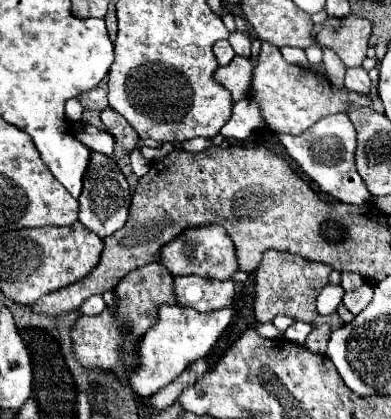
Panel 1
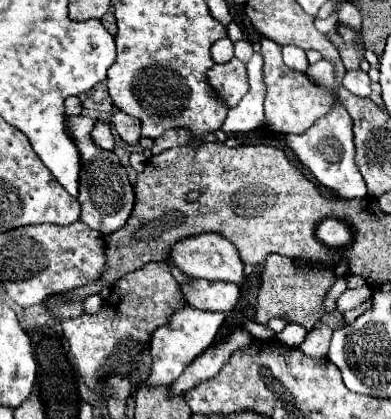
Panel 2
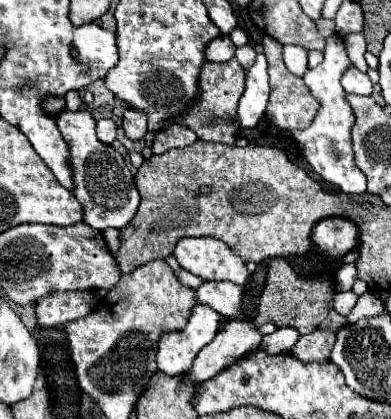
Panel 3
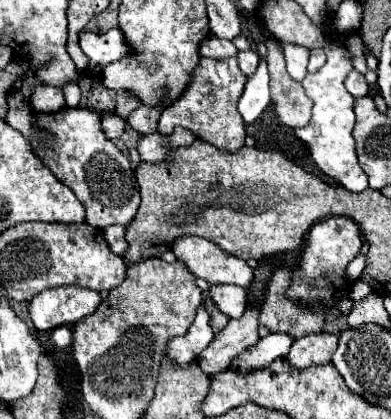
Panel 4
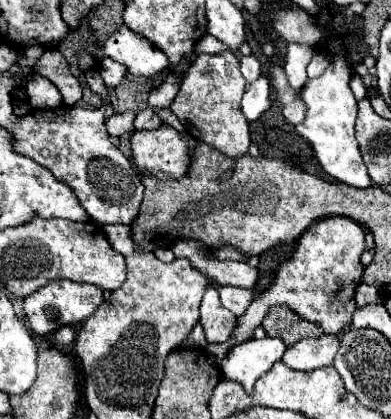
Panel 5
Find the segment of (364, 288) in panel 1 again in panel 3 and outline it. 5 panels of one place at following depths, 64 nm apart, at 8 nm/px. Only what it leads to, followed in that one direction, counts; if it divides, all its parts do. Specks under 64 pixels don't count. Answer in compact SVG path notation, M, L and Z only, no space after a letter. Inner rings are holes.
M350 290L350 292L338 292L336 296L334 296L334 310L338 312L338 314L342 314L342 316L348 316L348 312L354 308L354 304L356 304L356 294Z

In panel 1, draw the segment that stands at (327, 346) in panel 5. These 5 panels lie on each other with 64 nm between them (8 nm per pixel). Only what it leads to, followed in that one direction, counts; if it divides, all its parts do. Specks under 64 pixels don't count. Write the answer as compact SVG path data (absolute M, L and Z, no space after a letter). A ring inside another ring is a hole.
M320 324L320 326L314 326L314 330L308 334L306 338L306 348L310 352L316 352L316 354L324 354L326 352L326 346L328 346L328 340L330 340L330 326L328 324Z

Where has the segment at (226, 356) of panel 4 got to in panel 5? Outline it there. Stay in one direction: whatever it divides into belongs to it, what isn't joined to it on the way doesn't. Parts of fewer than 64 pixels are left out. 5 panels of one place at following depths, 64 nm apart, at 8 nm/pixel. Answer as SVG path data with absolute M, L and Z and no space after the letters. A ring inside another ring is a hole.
M328 216L328 218L322 218L316 224L312 224L300 236L294 256L280 266L272 286L266 292L262 292L248 306L244 316L238 318L232 338L224 344L206 346L208 362L214 366L220 366L224 356L236 344L252 338L252 330L256 330L260 326L260 322L266 316L266 312L270 310L270 306L276 306L276 304L290 306L304 320L310 320L310 322L322 326L322 330L326 334L340 334L346 326L350 326L352 312L356 310L354 292L356 292L356 286L360 284L362 272L364 272L364 268L360 264L362 252L364 252L364 228L358 222L344 218L344 216L342 218Z

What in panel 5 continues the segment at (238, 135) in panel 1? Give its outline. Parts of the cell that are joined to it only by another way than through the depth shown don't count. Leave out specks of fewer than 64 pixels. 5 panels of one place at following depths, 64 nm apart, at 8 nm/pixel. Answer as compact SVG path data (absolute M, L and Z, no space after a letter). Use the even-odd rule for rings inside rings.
M264 72L260 74L260 80L254 80L252 84L248 84L248 88L242 96L240 108L248 122L254 122L262 112L266 112L270 108L270 84L268 84L268 76Z

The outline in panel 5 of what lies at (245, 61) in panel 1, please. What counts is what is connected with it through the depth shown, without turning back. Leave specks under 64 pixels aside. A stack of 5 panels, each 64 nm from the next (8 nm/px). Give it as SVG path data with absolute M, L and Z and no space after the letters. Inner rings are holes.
M234 52L222 54L198 54L184 74L180 90L170 106L176 118L184 124L186 132L200 142L206 142L222 154L236 158L248 152L250 130L244 114L240 112L240 100L246 90L246 80L238 70L238 56Z

